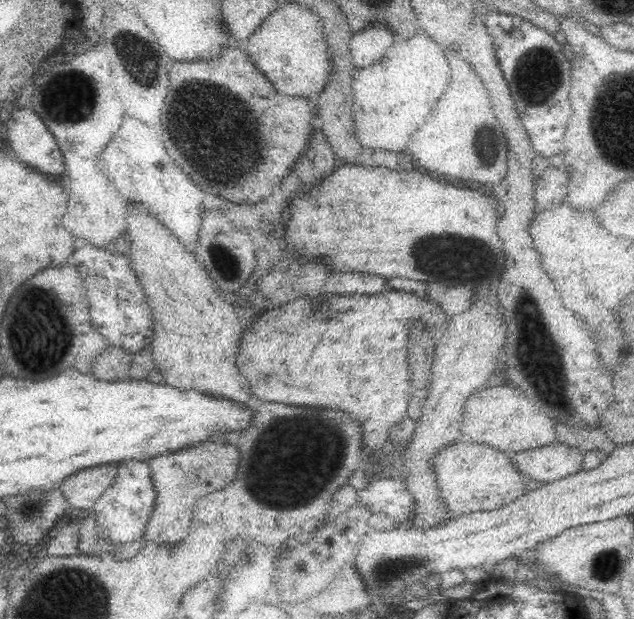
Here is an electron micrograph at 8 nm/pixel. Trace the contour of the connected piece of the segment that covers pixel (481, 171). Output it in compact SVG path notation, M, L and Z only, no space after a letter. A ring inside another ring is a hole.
M447 50L447 58L449 58L451 68L453 68L451 90L447 90L441 96L437 106L431 110L427 122L423 124L423 128L419 132L415 132L413 138L409 140L407 148L409 148L409 154L429 172L437 172L441 176L473 180L473 182L478 182L484 188L489 189L499 185L503 180L501 176L506 176L508 172L506 140L503 140L503 136L497 130L491 102L489 102L487 92L481 86L479 78L475 76L475 72L459 58L458 53L455 54L452 50ZM457 90L465 90L465 92L459 94ZM485 128L489 128L493 132L493 136L495 136L493 142L501 144L501 148L505 150L503 154L497 154L495 160L483 160L483 156L479 152L481 148L479 148L477 140L481 138L481 132ZM487 184L491 184L491 186L487 186Z

